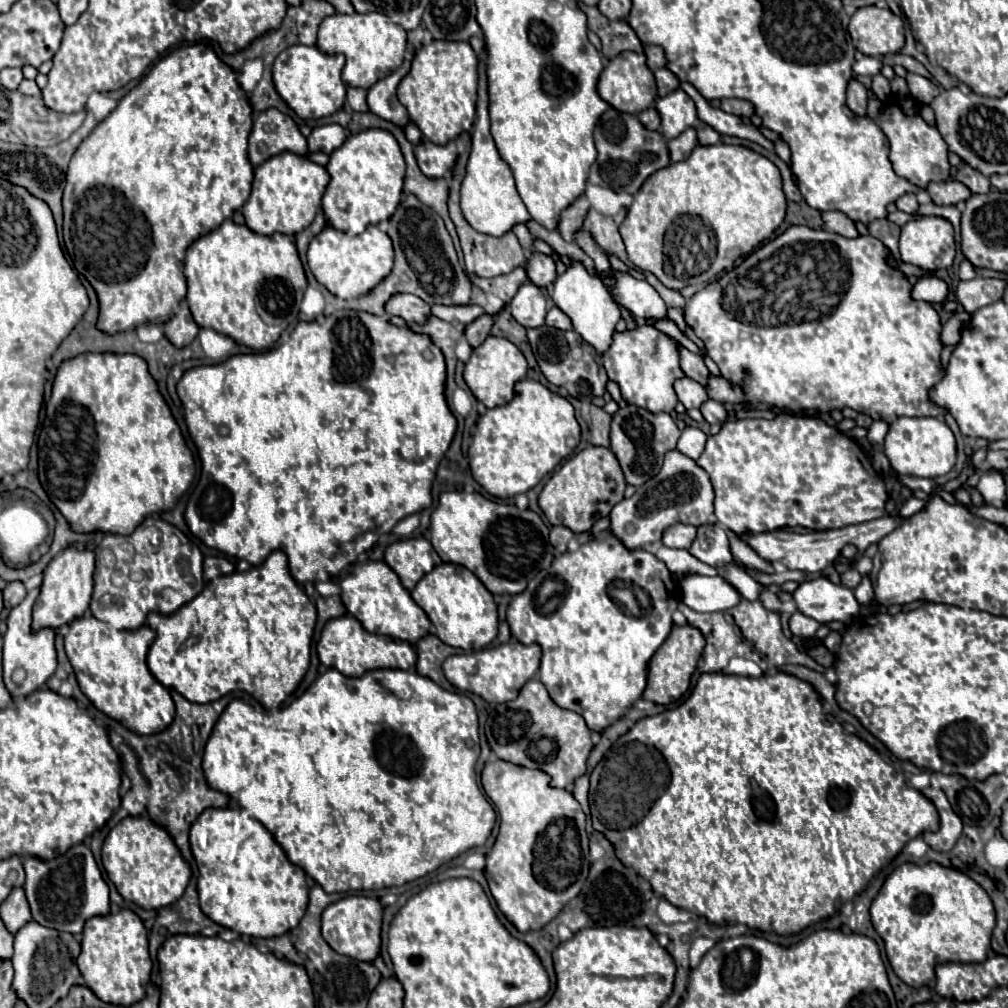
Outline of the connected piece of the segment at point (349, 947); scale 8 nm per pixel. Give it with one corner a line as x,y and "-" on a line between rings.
359,894
345,896
325,908
321,932
325,942
337,954
343,954
355,960
373,962
379,956
379,946
381,946
381,916
383,916
383,906
379,904
377,898
367,898

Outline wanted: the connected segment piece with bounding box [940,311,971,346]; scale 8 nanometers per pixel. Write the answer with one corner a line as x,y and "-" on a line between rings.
957,311
943,324
940,340
944,346
955,345
961,338
961,331
971,316
965,311

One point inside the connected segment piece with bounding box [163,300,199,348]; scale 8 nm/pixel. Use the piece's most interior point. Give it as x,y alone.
180,328

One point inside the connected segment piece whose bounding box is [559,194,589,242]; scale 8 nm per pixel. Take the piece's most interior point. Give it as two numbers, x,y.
574,215

